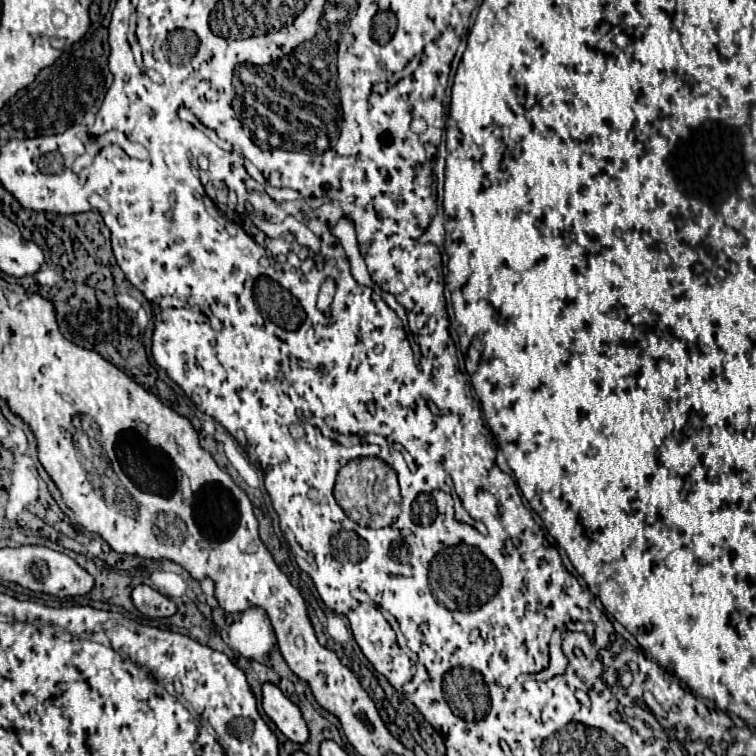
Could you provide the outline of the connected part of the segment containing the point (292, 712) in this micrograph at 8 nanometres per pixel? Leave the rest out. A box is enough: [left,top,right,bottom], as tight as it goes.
[261,682,309,744]

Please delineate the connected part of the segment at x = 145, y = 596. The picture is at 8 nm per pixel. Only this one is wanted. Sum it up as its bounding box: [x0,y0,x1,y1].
[131,584,177,618]

